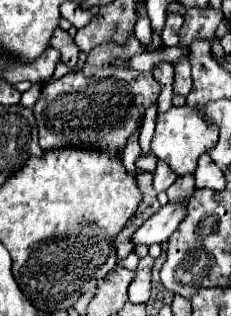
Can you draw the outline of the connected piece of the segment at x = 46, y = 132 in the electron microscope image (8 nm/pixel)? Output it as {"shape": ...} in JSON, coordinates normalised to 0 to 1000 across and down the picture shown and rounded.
{"shape":[[[662,111],[654,149],[610,149],[584,117],[567,117],[541,149],[463,136],[385,168],[351,231],[290,231],[247,256],[212,256],[177,275],[177,301],[143,339],[143,364],[169,402],[169,459],[186,472],[325,465],[325,459],[411,459],[437,472],[481,472],[489,491],[541,465],[550,434],[602,402],[602,377],[628,345],[680,320],[688,263],[654,231],[602,231],[576,218],[524,218],[472,206],[472,187],[524,180],[567,187],[610,161],[697,155],[688,111]]]}

